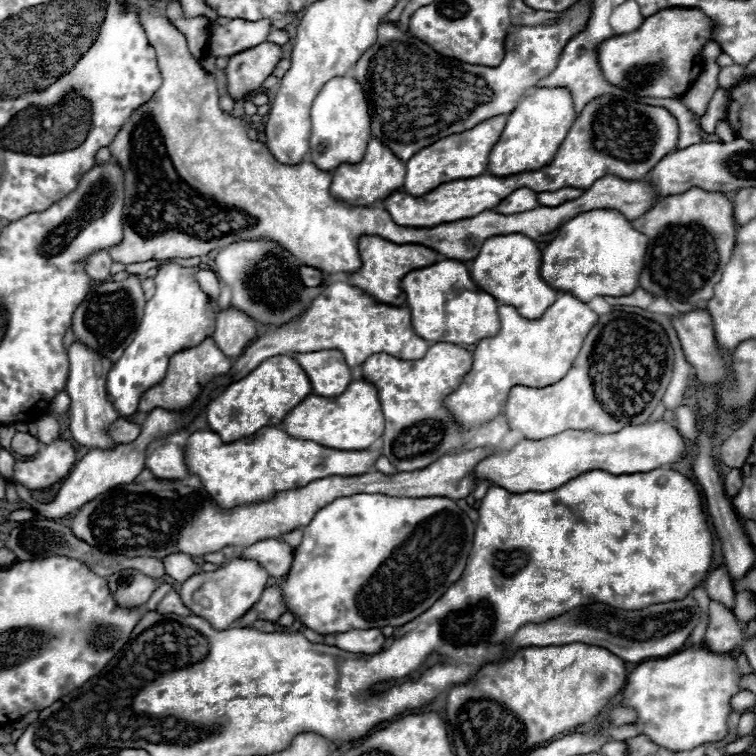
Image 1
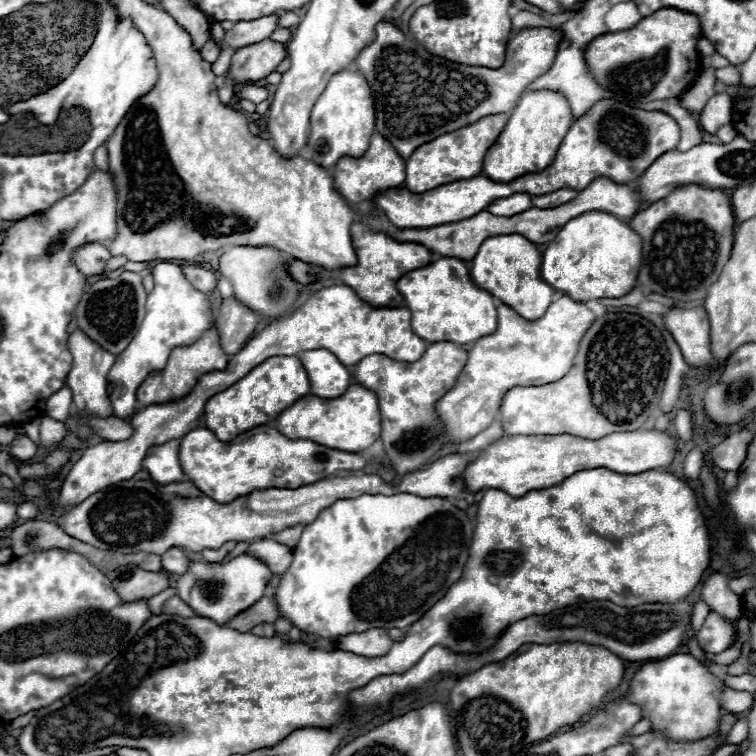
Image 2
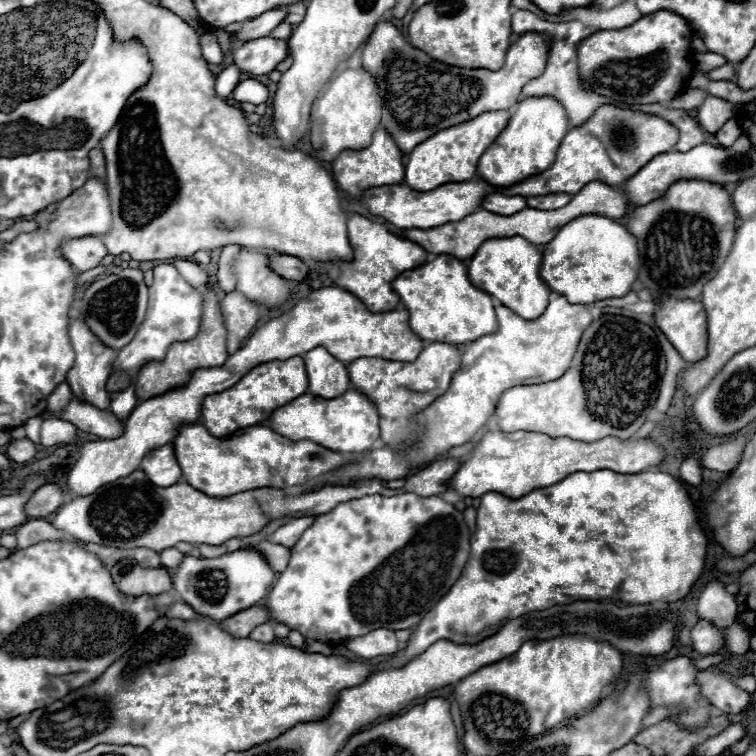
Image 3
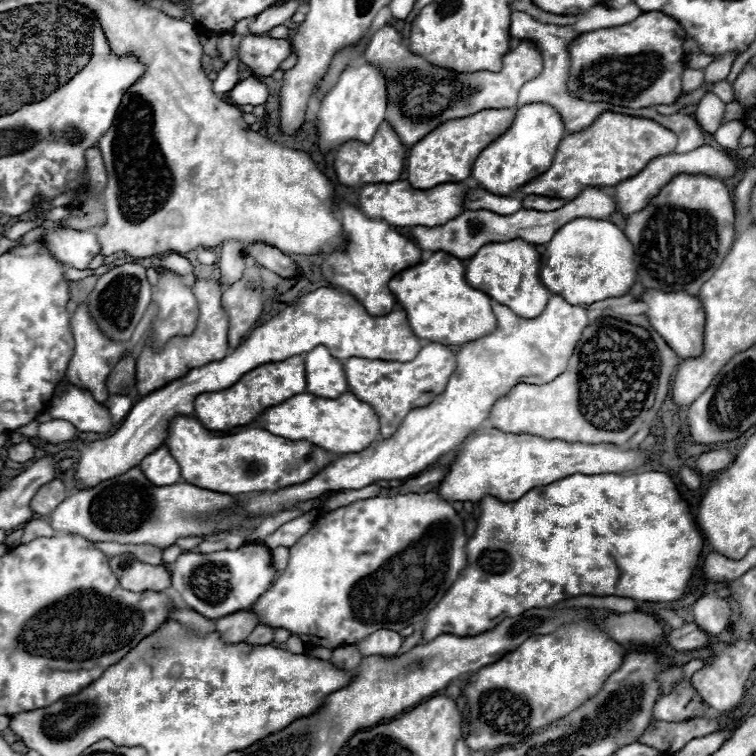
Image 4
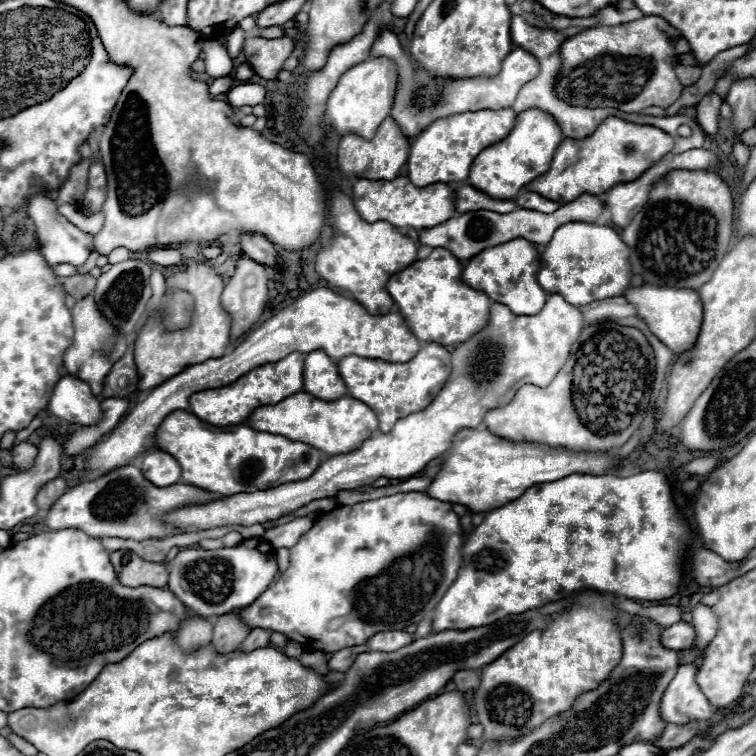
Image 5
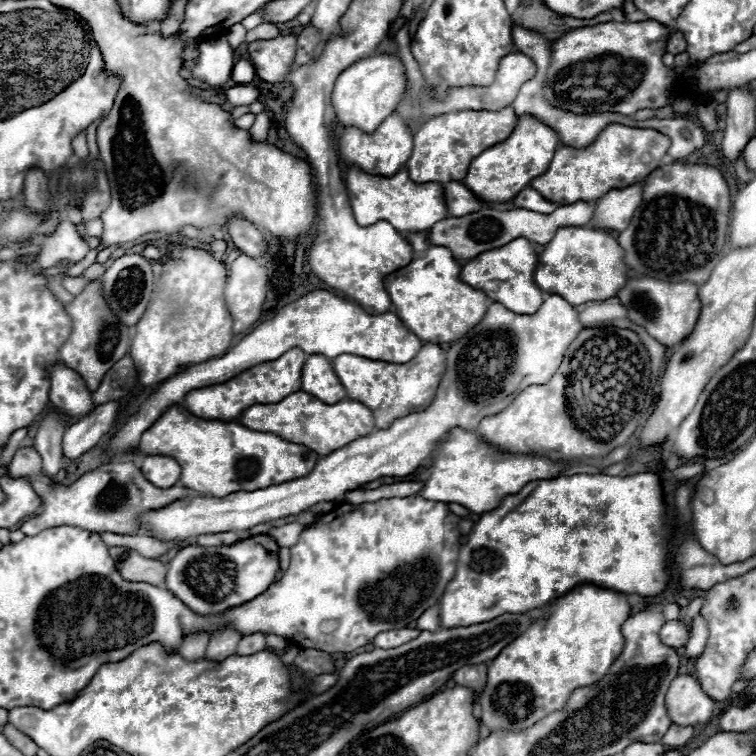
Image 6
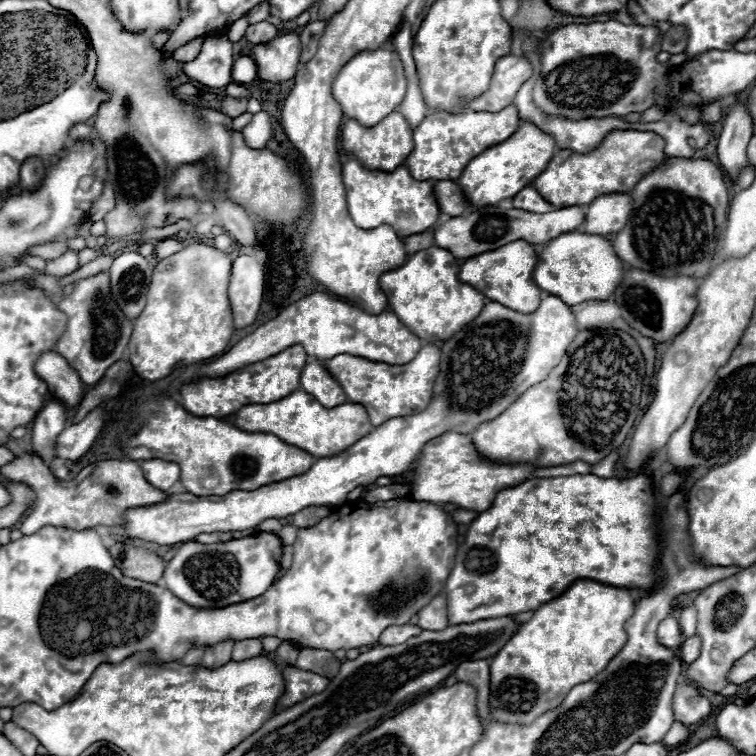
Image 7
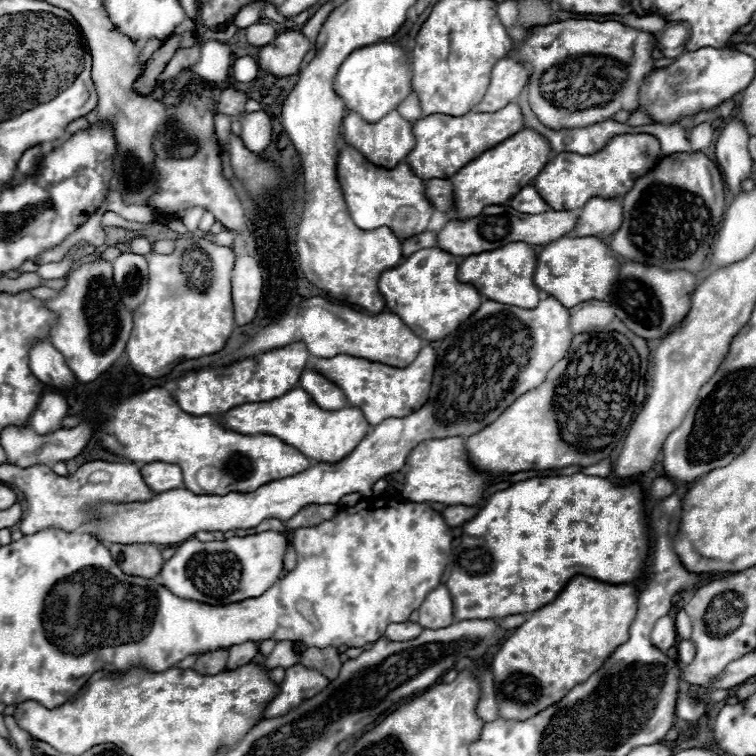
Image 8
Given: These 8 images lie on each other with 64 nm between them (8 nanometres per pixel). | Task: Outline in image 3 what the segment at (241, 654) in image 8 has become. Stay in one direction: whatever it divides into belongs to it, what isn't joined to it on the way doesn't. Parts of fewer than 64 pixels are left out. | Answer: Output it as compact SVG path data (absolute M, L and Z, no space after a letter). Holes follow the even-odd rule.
M266 622L266 624L256 626L256 628L250 632L250 638L252 638L252 640L260 640L260 642L272 642L276 636L274 636L272 624Z

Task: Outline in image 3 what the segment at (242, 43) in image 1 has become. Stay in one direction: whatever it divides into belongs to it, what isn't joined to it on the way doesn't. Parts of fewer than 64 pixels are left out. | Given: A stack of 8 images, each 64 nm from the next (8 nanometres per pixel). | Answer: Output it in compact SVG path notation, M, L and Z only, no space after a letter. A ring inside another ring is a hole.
M278 8L278 10L264 12L262 16L244 22L244 24L242 24L242 30L234 32L234 36L236 36L236 40L240 40L240 42L270 36L270 32L272 32L278 24L284 22L284 16L286 16L286 14L288 14L288 8Z

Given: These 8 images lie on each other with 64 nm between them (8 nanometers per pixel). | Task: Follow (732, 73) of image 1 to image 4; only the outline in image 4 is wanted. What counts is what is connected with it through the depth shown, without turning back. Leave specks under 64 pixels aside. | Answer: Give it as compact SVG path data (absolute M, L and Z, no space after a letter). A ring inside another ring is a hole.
M722 54L720 60L712 62L712 64L704 70L704 80L706 80L708 84L714 84L714 82L724 80L724 78L730 74L734 58L736 58L736 54Z

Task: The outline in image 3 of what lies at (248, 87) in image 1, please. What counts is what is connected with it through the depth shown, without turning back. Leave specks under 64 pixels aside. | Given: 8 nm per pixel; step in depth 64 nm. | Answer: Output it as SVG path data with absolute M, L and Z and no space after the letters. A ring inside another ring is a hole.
M258 38L244 42L240 48L234 50L232 58L234 64L242 74L250 76L266 76L288 56L288 44L286 40L276 38Z

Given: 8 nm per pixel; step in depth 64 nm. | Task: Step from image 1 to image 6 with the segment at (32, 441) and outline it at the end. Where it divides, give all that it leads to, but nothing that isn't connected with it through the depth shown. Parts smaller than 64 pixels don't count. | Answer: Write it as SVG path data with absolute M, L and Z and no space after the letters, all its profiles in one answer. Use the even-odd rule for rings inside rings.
M24 446L24 448L16 450L12 462L8 464L8 476L30 478L36 494L42 498L42 512L34 518L26 520L20 528L26 536L36 536L38 532L42 532L46 528L56 528L56 526L74 526L74 528L82 528L82 530L88 530L94 534L112 532L112 534L122 534L122 536L136 536L142 530L140 516L144 512L164 508L180 498L194 494L192 490L188 490L184 486L172 486L166 490L156 488L154 484L150 484L144 478L142 471L132 462L103 464L100 468L84 474L80 480L76 480L70 486L58 486L58 484L52 484L52 480L42 474L40 454L32 446ZM112 474L116 476L114 484L124 488L124 490L116 490L116 492L126 493L125 501L120 505L112 502Z

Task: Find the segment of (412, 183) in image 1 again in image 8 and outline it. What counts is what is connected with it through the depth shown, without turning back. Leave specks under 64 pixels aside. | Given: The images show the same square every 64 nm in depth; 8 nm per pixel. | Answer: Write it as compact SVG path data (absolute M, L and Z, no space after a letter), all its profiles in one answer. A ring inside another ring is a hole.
M508 104L498 112L466 112L464 116L448 116L448 114L430 114L418 120L412 128L416 146L406 156L406 164L410 170L422 178L452 178L460 168L464 168L470 160L478 158L482 152L494 148L504 142L512 134L524 128L522 110L518 104Z

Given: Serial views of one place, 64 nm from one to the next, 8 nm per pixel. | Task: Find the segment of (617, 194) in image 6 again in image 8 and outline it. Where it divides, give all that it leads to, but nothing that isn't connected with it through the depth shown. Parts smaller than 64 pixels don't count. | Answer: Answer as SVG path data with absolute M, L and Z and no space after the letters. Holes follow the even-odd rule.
M592 198L578 216L574 236L606 238L622 224L622 198Z

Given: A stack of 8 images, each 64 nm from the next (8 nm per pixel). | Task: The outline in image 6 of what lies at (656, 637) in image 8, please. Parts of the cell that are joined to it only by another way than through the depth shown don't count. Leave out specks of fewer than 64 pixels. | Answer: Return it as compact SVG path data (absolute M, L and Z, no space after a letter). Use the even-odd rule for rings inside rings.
M680 620L666 622L666 624L662 626L662 630L660 630L660 640L662 640L662 644L666 644L666 646L670 646L670 648L674 648L674 650L686 646L688 638L690 638L690 626L686 626L686 624L680 622Z

